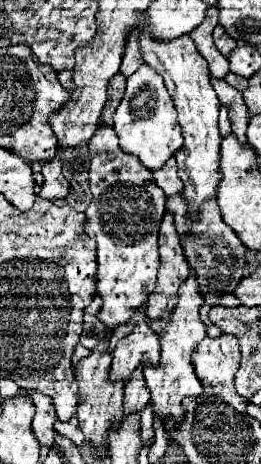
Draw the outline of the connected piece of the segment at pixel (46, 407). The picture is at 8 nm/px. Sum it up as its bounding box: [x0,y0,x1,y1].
[27,390,57,448]

